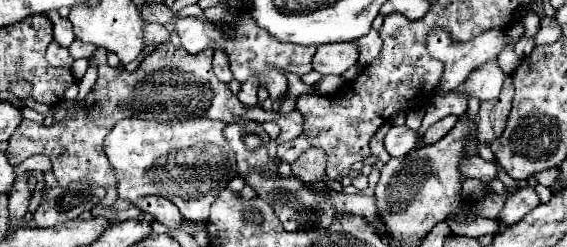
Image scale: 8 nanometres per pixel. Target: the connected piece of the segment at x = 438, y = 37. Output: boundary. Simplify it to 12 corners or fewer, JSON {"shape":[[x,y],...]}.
{"shape":[[501,28],[453,42],[427,34],[427,52],[445,64],[437,96],[459,88],[511,40]]}

